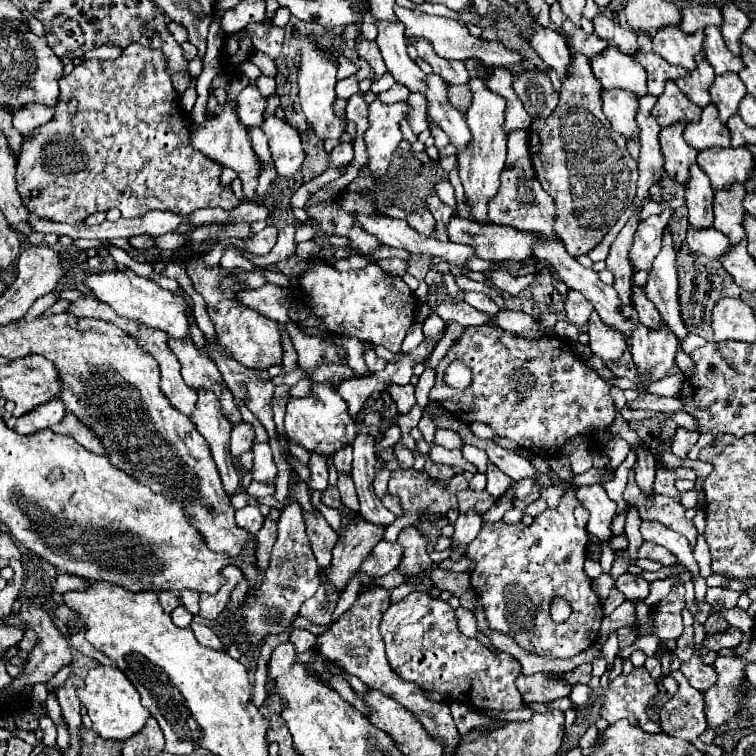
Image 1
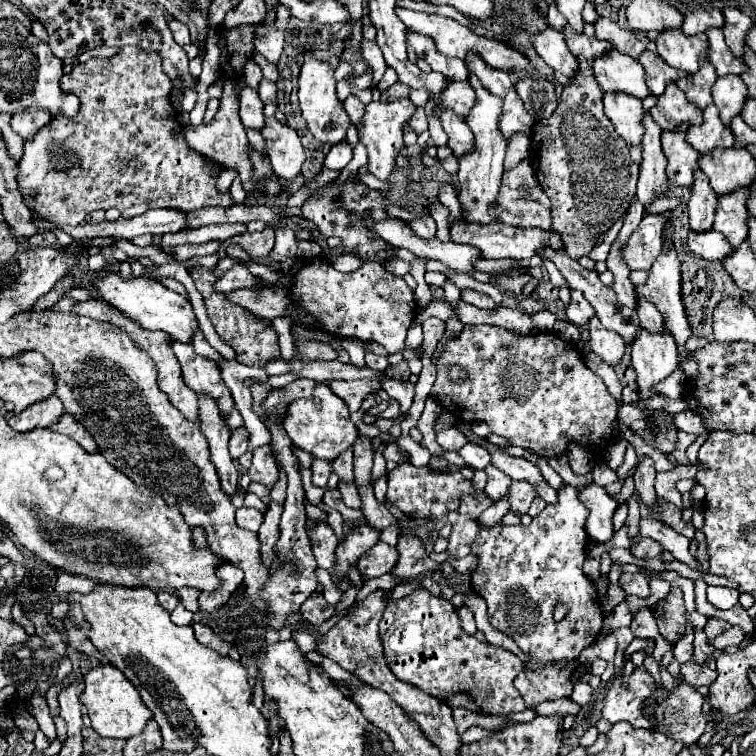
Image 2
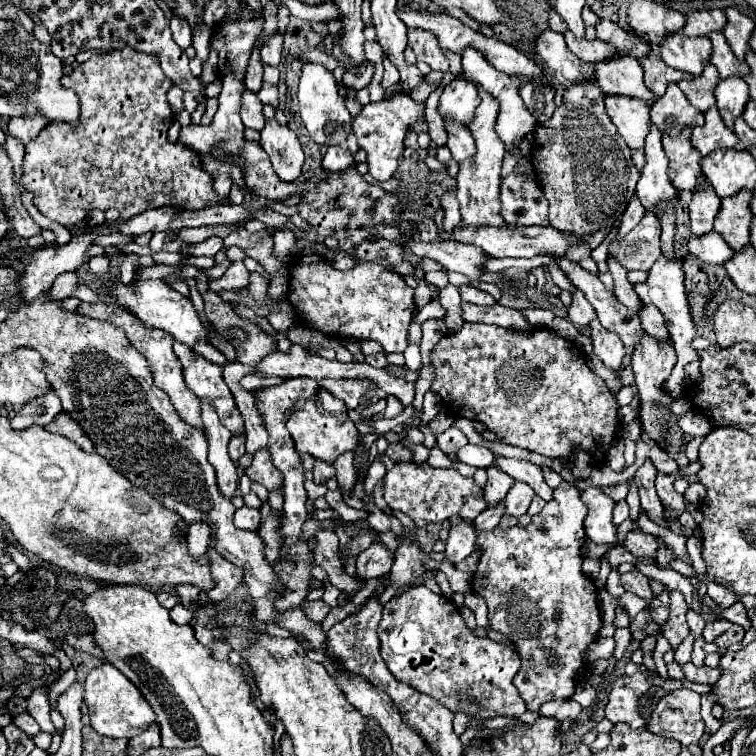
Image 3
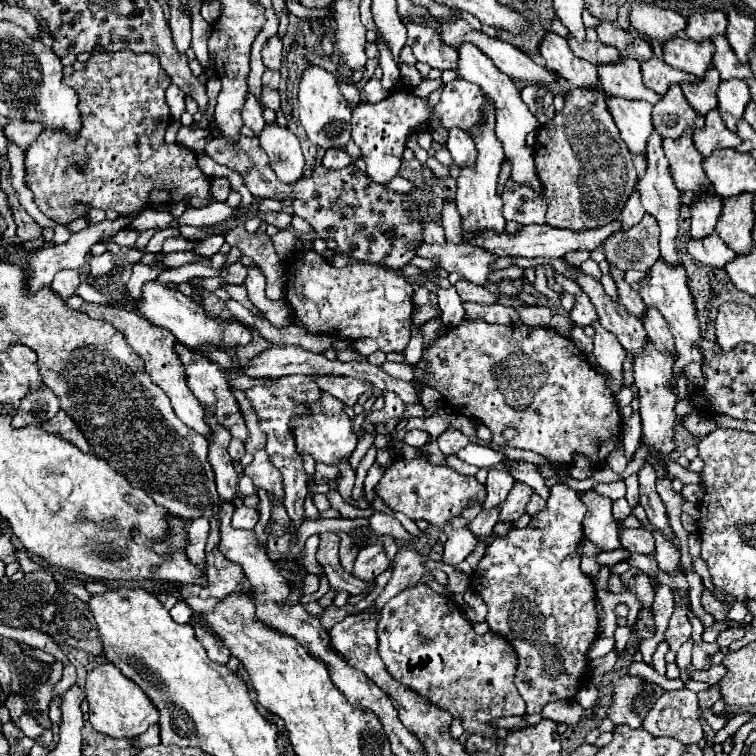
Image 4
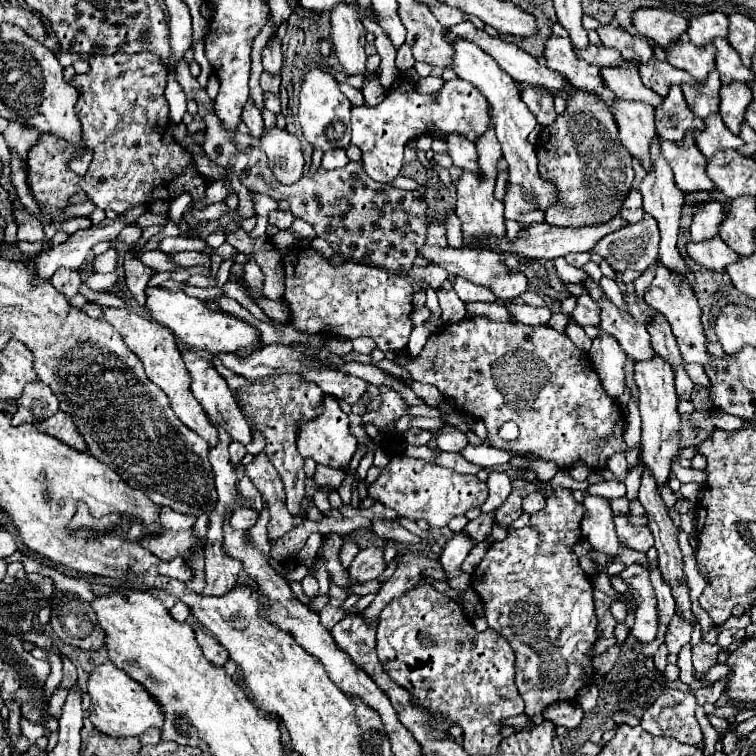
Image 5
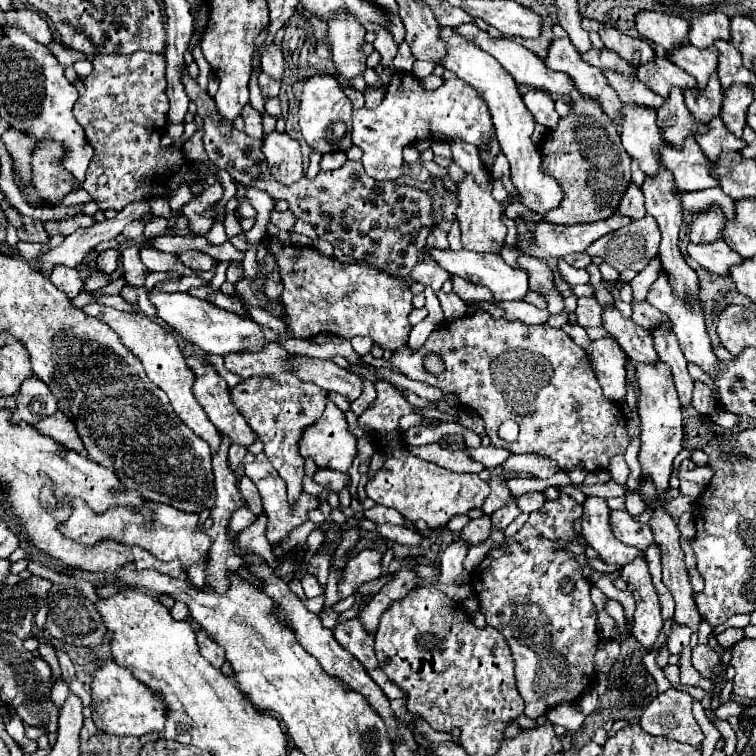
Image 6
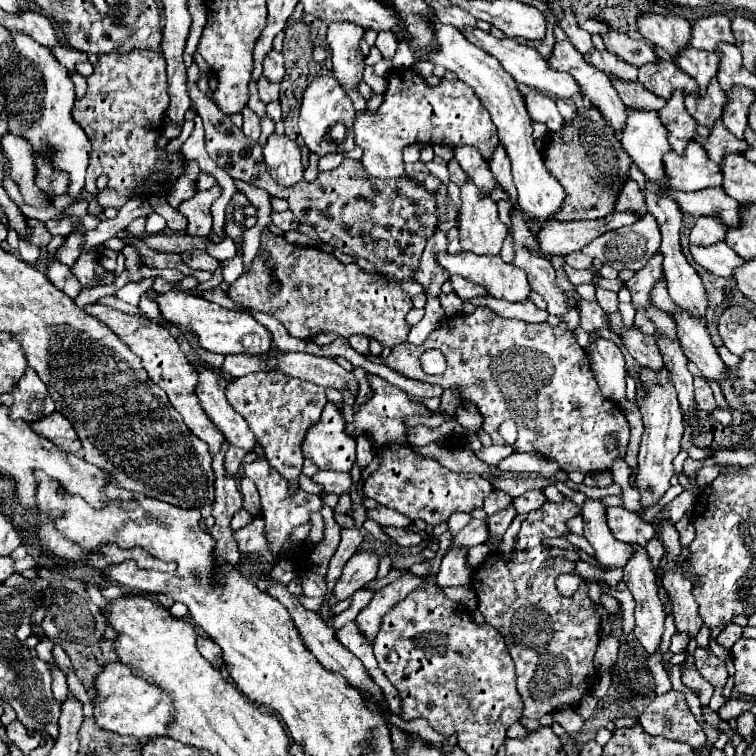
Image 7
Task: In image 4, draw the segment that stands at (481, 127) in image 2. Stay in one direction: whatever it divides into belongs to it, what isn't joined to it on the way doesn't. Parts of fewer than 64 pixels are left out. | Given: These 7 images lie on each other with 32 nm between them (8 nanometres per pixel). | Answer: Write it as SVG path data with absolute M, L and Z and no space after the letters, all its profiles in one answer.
M490 102L484 104L484 116L486 124L482 130L472 130L474 142L478 148L478 158L474 168L462 168L458 176L458 192L456 192L456 208L462 216L462 230L464 232L484 232L484 230L494 230L494 232L504 232L504 216L500 212L500 196L496 194L496 184L498 184L498 172L500 164L504 160L504 150L500 140L494 134L494 106Z

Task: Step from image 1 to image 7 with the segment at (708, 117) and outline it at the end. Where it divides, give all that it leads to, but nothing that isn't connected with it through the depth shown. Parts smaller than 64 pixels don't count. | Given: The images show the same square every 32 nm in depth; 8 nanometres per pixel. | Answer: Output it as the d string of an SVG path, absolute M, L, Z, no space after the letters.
M716 122L714 128L710 130L708 140L704 142L704 150L708 152L708 156L720 164L720 160L724 160L726 152L736 152L742 154L748 148L746 140L736 140L736 136L732 136L722 122Z

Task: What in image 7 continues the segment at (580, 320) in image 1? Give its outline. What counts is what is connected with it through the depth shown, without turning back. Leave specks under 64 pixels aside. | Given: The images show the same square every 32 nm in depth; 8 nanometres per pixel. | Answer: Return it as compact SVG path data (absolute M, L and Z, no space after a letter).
M586 300L580 302L578 310L580 310L580 318L582 318L580 326L588 332L590 342L596 342L598 340L598 334L596 332L602 330L602 328L608 328L606 312L600 308L598 302L586 302Z

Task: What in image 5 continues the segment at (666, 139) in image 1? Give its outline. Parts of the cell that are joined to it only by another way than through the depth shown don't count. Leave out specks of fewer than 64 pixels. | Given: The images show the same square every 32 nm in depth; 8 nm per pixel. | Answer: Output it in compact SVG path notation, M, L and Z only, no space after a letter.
M688 132L680 144L674 144L670 140L662 140L660 144L664 158L668 160L676 186L686 194L686 192L698 192L698 190L708 190L714 188L712 180L706 174L708 160L702 152L698 152L694 134Z

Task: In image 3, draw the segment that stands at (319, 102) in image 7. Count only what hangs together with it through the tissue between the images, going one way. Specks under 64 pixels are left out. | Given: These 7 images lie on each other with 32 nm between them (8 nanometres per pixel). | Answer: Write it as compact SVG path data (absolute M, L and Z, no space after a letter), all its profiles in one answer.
M306 62L300 76L300 88L298 88L298 100L300 100L300 118L312 138L312 142L320 146L340 146L346 142L350 134L350 122L352 116L346 108L346 100L338 94L338 82L334 80L332 72L328 72L320 64Z

